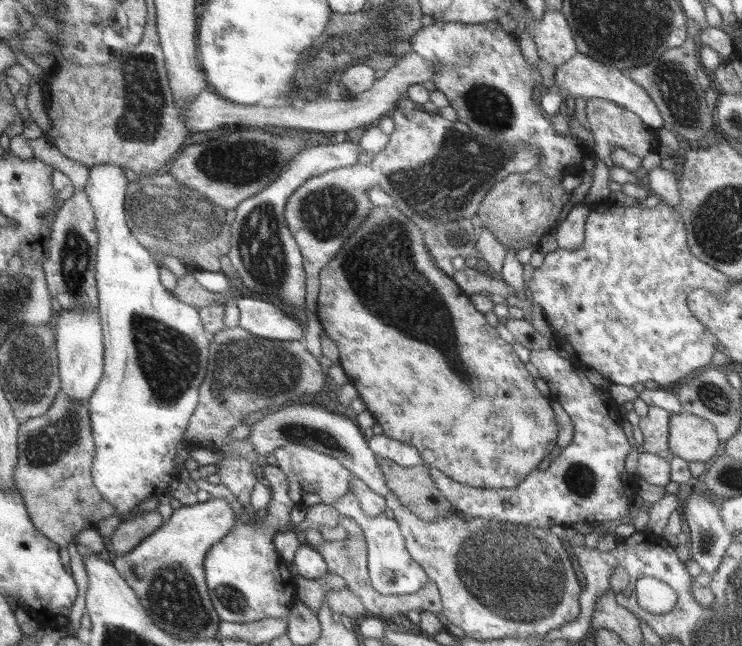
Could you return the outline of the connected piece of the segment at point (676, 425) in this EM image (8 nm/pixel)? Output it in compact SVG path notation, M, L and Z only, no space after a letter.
M688 412L671 413L669 418L669 449L688 462L704 462L718 452L717 430L708 419Z

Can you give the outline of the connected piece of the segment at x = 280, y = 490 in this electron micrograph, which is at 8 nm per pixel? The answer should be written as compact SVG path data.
M270 463L260 466L262 478L270 489L267 515L256 523L242 525L240 520L222 541L208 554L208 584L212 586L212 598L216 598L216 612L225 622L252 623L266 618L286 619L291 613L292 600L297 594L290 570L280 562L274 548L274 534L290 522L290 510L294 508L290 497L287 474Z

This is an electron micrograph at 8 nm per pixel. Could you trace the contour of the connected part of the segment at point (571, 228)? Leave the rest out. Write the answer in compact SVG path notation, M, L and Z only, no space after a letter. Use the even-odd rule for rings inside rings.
M588 202L572 207L566 219L557 226L558 249L576 251L583 246L586 240L586 220L589 212Z

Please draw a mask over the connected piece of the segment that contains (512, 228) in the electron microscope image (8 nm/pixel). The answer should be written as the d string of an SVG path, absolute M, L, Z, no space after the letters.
M534 169L527 173L510 174L486 194L476 219L481 220L483 226L491 230L507 249L520 251L534 248L534 244L538 244L540 238L554 226L558 214L564 210L570 198L571 194L566 192L562 182L548 178L543 170Z

